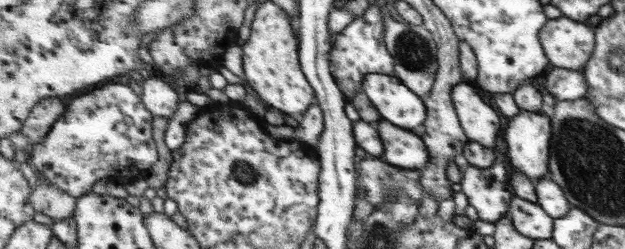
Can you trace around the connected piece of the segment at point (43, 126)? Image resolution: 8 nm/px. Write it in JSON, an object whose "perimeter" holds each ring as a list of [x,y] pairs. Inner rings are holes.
{"perimeter":[[[49,98],[37,104],[36,109],[32,111],[28,121],[24,123],[24,129],[20,132],[29,139],[30,146],[26,151],[31,153],[34,146],[44,141],[45,136],[53,129],[55,120],[59,120],[59,116],[67,110],[67,106],[63,104],[61,98]]]}

